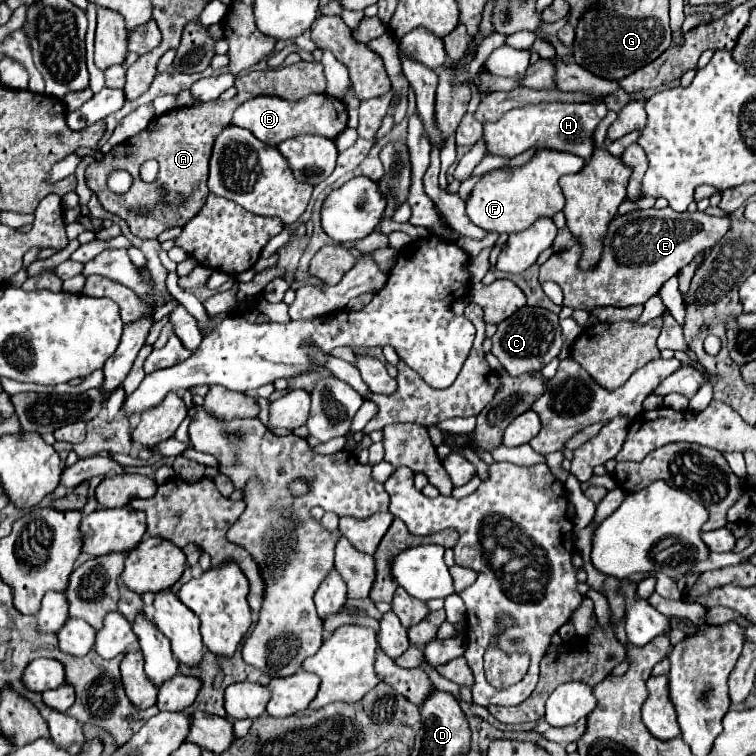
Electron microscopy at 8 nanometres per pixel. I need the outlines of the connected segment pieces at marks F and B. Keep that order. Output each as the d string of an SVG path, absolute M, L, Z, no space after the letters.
M539 150L539 154L535 154L531 158L531 162L527 162L521 168L513 168L513 170L491 170L487 172L481 182L477 182L473 194L467 200L467 214L471 218L471 222L487 232L497 232L497 234L513 234L513 232L523 232L525 228L529 228L535 220L539 218L553 218L557 212L563 210L565 206L565 196L559 188L559 178L563 174L577 174L581 172L581 168L585 166L583 158L575 158L573 154L555 154L555 150Z
M311 94L299 102L287 102L275 96L259 96L241 104L233 114L233 126L249 130L257 140L277 146L287 138L299 134L317 134L325 138L335 138L341 130L347 128L347 110L345 104L337 98L329 98L327 94Z

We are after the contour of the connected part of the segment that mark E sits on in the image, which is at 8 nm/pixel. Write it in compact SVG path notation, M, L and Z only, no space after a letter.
M647 208L633 210L631 214L617 216L607 232L603 258L595 270L583 272L579 270L579 244L569 250L553 254L539 272L539 282L553 280L561 286L565 300L563 304L569 308L581 308L591 312L597 306L617 306L627 308L633 304L645 304L659 288L675 276L681 268L685 268L699 252L711 250L731 228L729 216L717 218L707 216L703 212L675 212L671 208Z

